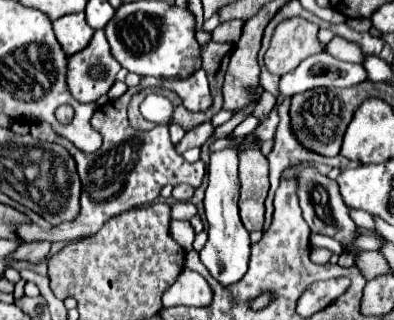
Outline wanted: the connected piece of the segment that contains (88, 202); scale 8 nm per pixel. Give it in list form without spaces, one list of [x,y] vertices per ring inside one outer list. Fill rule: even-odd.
[[[130,87],[120,99],[108,101],[106,105],[96,109],[96,115],[92,117],[92,127],[104,137],[102,147],[92,153],[84,155],[76,151],[70,145],[70,155],[76,159],[78,175],[82,181],[82,197],[80,197],[80,215],[72,223],[60,223],[49,231],[40,229],[34,223],[18,223],[16,225],[16,237],[20,241],[76,241],[86,235],[96,233],[108,219],[130,211],[138,205],[148,205],[158,199],[160,189],[166,185],[180,185],[186,183],[194,189],[202,185],[206,165],[200,163],[188,163],[180,153],[176,153],[174,145],[168,139],[168,133],[154,133],[154,131],[136,131],[128,125],[126,107],[134,93],[138,93],[140,87]]]

